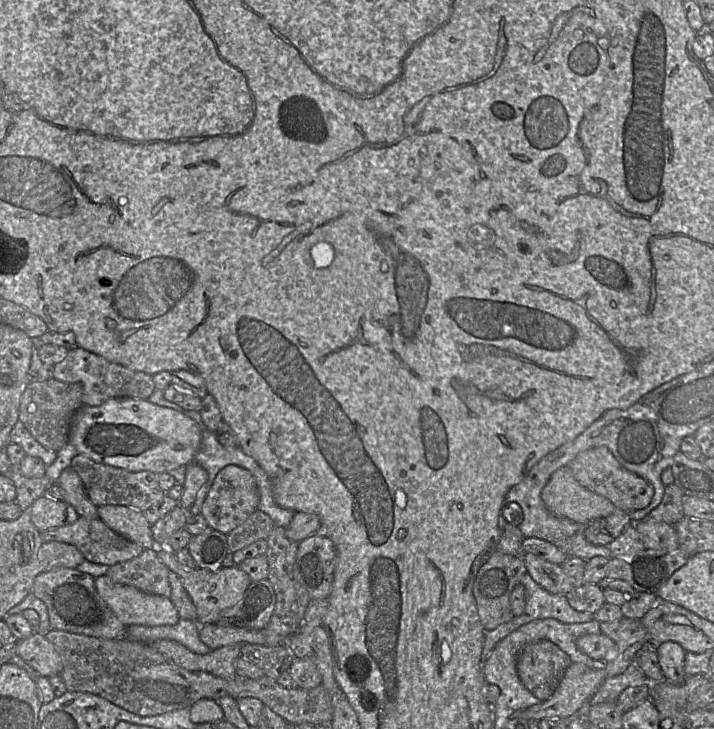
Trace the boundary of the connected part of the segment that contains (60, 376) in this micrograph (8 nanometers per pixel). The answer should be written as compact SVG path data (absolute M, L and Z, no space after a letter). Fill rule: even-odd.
M77 346L69 350L63 361L54 365L54 378L64 383L81 384L83 405L94 407L102 405L111 398L148 399L156 389L153 376L110 362Z

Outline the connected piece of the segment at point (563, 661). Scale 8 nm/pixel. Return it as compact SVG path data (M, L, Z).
M549 640L526 645L518 655L517 674L527 690L540 701L549 699L572 664L568 654Z

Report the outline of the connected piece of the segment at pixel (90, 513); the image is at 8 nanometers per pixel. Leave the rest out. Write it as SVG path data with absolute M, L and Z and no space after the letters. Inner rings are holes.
M66 468L57 484L64 491L64 501L74 507L79 517L98 518L97 506L88 498L82 480L75 470Z

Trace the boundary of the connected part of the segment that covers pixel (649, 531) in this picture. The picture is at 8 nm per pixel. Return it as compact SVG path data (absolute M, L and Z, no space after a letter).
M649 515L633 524L641 535L645 549L671 552L679 547L677 533L673 525L655 521Z

